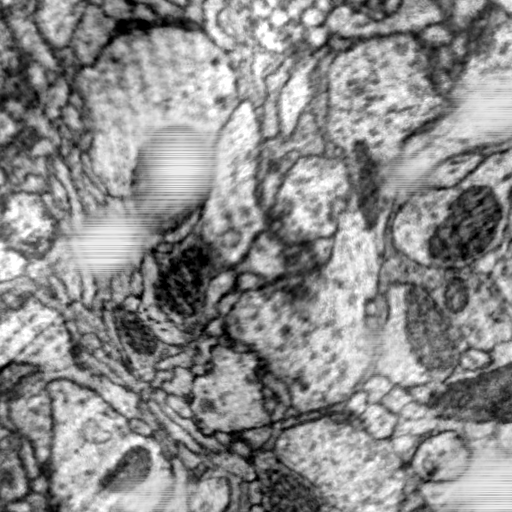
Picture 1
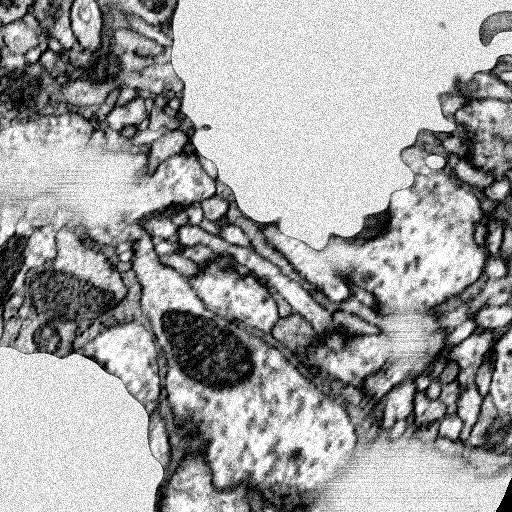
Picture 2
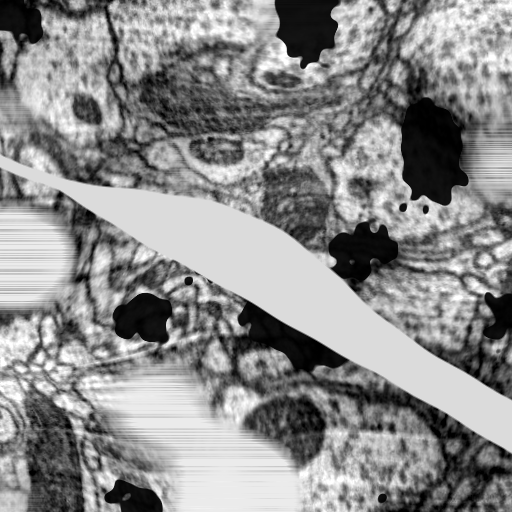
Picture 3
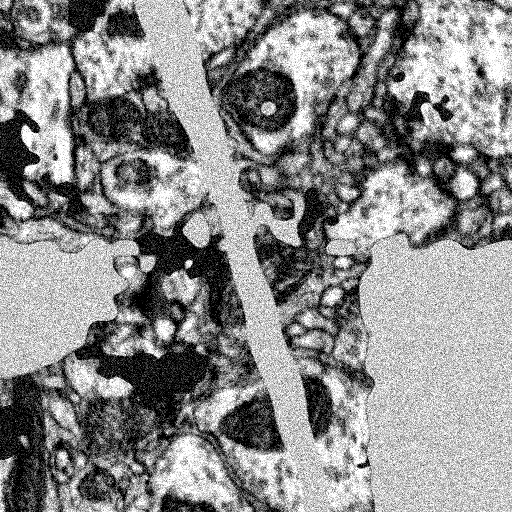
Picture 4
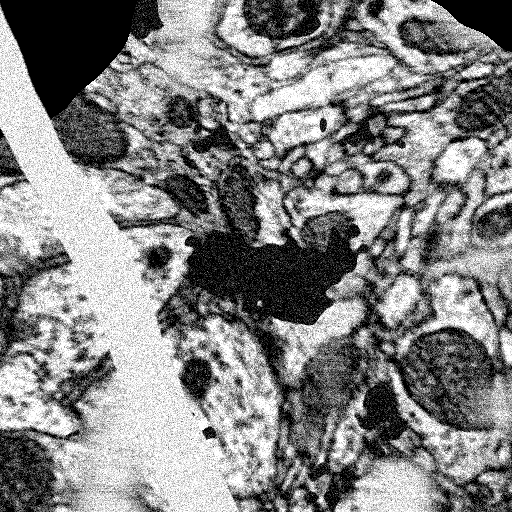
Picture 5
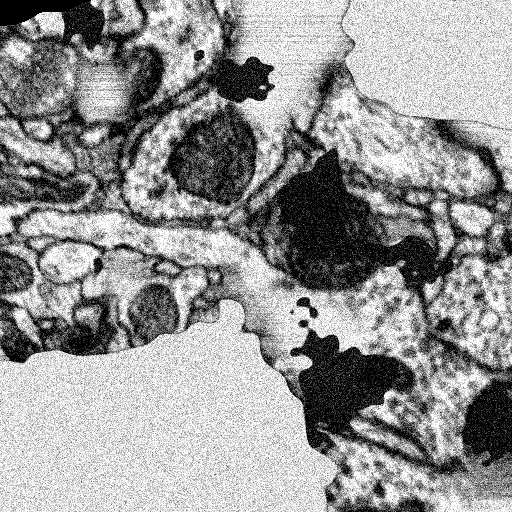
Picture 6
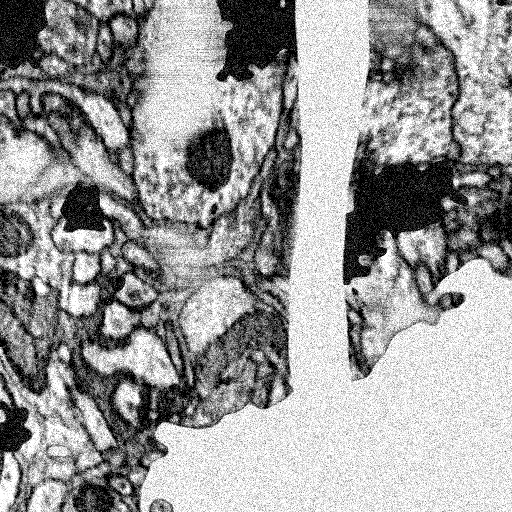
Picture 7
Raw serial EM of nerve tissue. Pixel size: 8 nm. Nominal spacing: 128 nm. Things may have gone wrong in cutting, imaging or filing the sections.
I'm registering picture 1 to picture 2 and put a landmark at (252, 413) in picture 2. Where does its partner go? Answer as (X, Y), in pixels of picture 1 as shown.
(391, 113)

